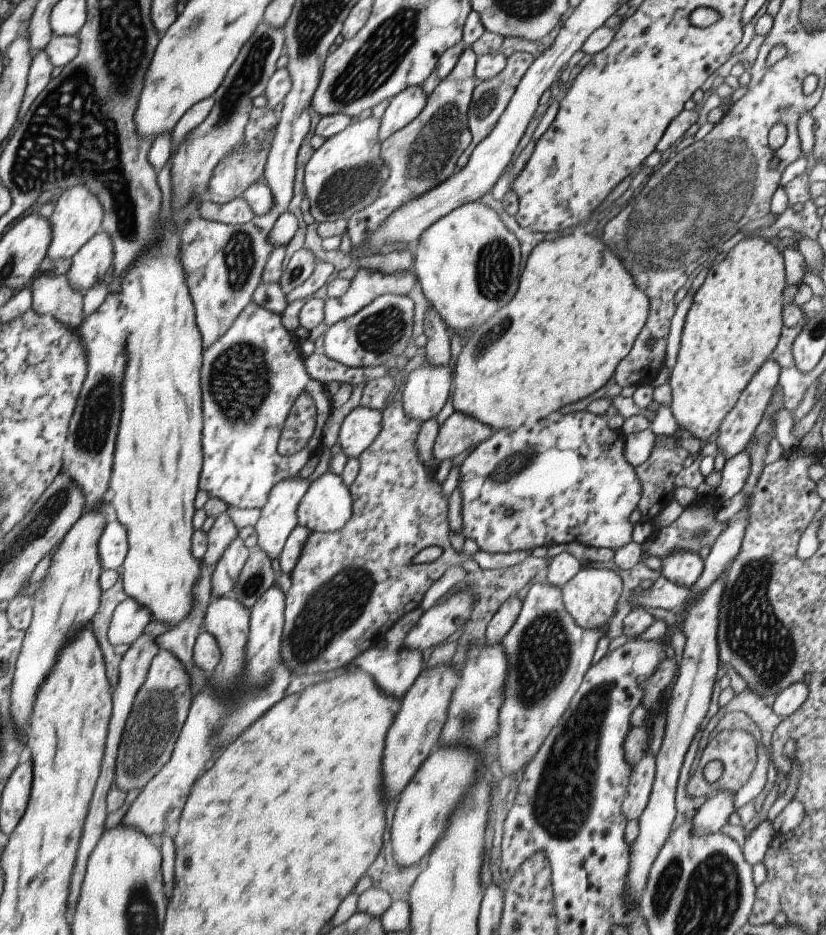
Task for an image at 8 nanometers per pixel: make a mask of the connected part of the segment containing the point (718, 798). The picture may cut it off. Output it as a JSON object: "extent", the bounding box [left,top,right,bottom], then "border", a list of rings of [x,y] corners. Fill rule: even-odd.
{"extent":[690,790,733,836],"border":[[[716,790],[715,794],[706,797],[690,821],[691,832],[699,836],[717,834],[731,816],[732,797],[733,793],[727,790]]]}

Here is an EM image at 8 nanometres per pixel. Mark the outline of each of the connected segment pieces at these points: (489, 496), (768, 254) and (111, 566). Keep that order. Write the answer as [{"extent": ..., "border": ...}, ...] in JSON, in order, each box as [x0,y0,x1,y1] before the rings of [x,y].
[{"extent":[457,411,641,552],"border":[[[589,411],[567,412],[553,414],[537,420],[535,424],[525,422],[521,426],[507,427],[496,430],[493,435],[480,442],[472,452],[459,465],[457,488],[461,498],[461,532],[464,538],[471,538],[477,544],[478,550],[485,552],[517,552],[517,550],[533,550],[537,546],[553,546],[561,544],[565,546],[570,542],[579,542],[586,547],[609,548],[615,550],[631,542],[633,523],[629,522],[629,515],[641,498],[641,484],[635,474],[634,468],[627,464],[623,454],[624,434],[621,430],[614,431],[607,426],[606,416],[595,416]]]},{"extent":[666,232,785,441],"border":[[[753,232],[749,238],[745,237],[741,239],[733,246],[733,248],[729,249],[729,251],[726,252],[725,258],[721,261],[717,260],[713,262],[706,272],[703,283],[699,286],[695,294],[693,294],[693,301],[683,321],[675,365],[673,366],[666,383],[669,384],[669,388],[671,388],[671,402],[669,402],[668,407],[670,408],[673,418],[675,418],[677,426],[679,426],[679,429],[687,430],[687,432],[689,432],[691,436],[697,438],[697,440],[704,441],[719,428],[719,425],[723,422],[723,418],[727,416],[727,412],[735,406],[735,402],[737,402],[737,398],[741,396],[743,388],[749,384],[749,381],[753,378],[755,372],[763,366],[765,359],[770,358],[771,353],[777,344],[780,330],[783,326],[781,311],[783,289],[785,286],[784,260],[781,251],[782,248],[778,249],[777,247],[774,247],[767,238],[763,238],[756,232]]]},{"extent":[97,520,127,571],"border":[[[117,520],[107,523],[97,541],[99,562],[103,570],[119,571],[127,552],[126,530]]]}]

